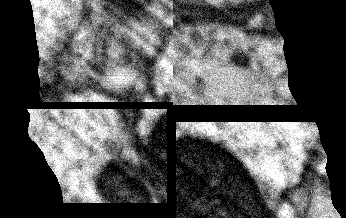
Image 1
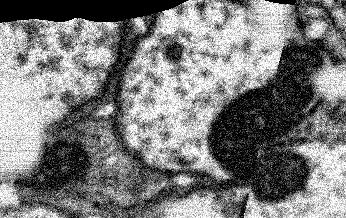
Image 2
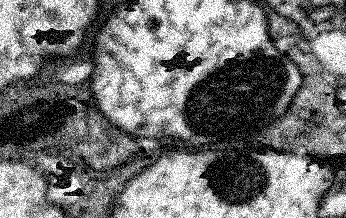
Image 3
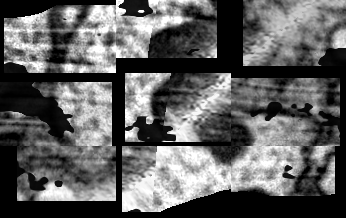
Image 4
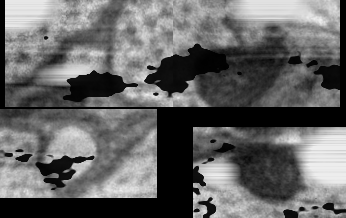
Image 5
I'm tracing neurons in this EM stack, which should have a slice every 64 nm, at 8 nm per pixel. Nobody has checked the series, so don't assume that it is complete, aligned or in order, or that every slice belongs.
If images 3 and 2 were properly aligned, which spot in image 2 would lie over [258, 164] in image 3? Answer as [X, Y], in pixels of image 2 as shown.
[291, 156]

